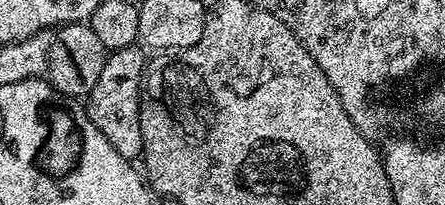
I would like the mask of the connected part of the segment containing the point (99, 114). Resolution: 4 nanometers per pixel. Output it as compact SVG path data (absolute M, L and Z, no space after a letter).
M138 46L126 47L108 54L105 69L97 77L97 85L85 97L85 106L93 125L105 133L105 141L121 153L121 157L135 161L143 154L143 137L139 120L139 97L145 78L145 58Z

